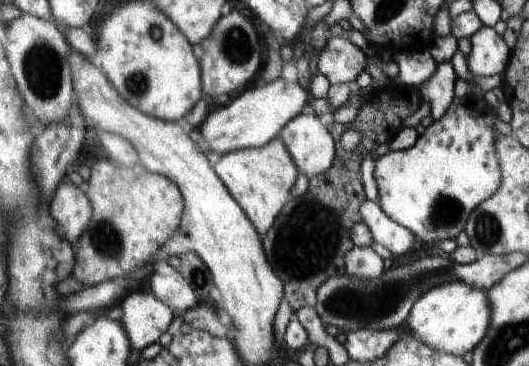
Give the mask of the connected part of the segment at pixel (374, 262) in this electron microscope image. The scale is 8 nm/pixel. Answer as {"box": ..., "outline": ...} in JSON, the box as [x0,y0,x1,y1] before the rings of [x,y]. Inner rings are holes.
{"box":[344,244,383,278],"outline":[[[371,244],[353,246],[344,256],[346,273],[358,278],[379,277],[383,269],[383,258],[373,250]]]}

